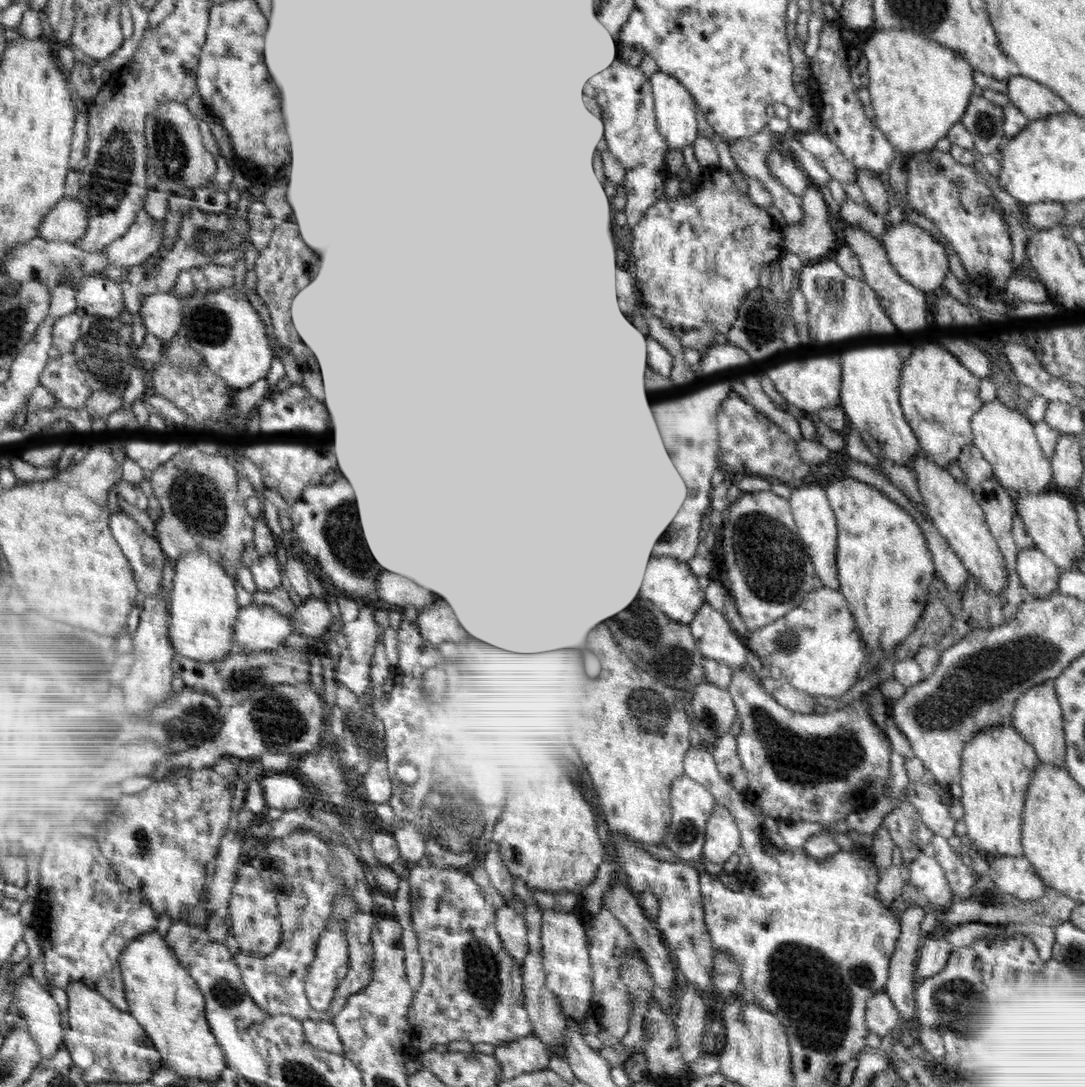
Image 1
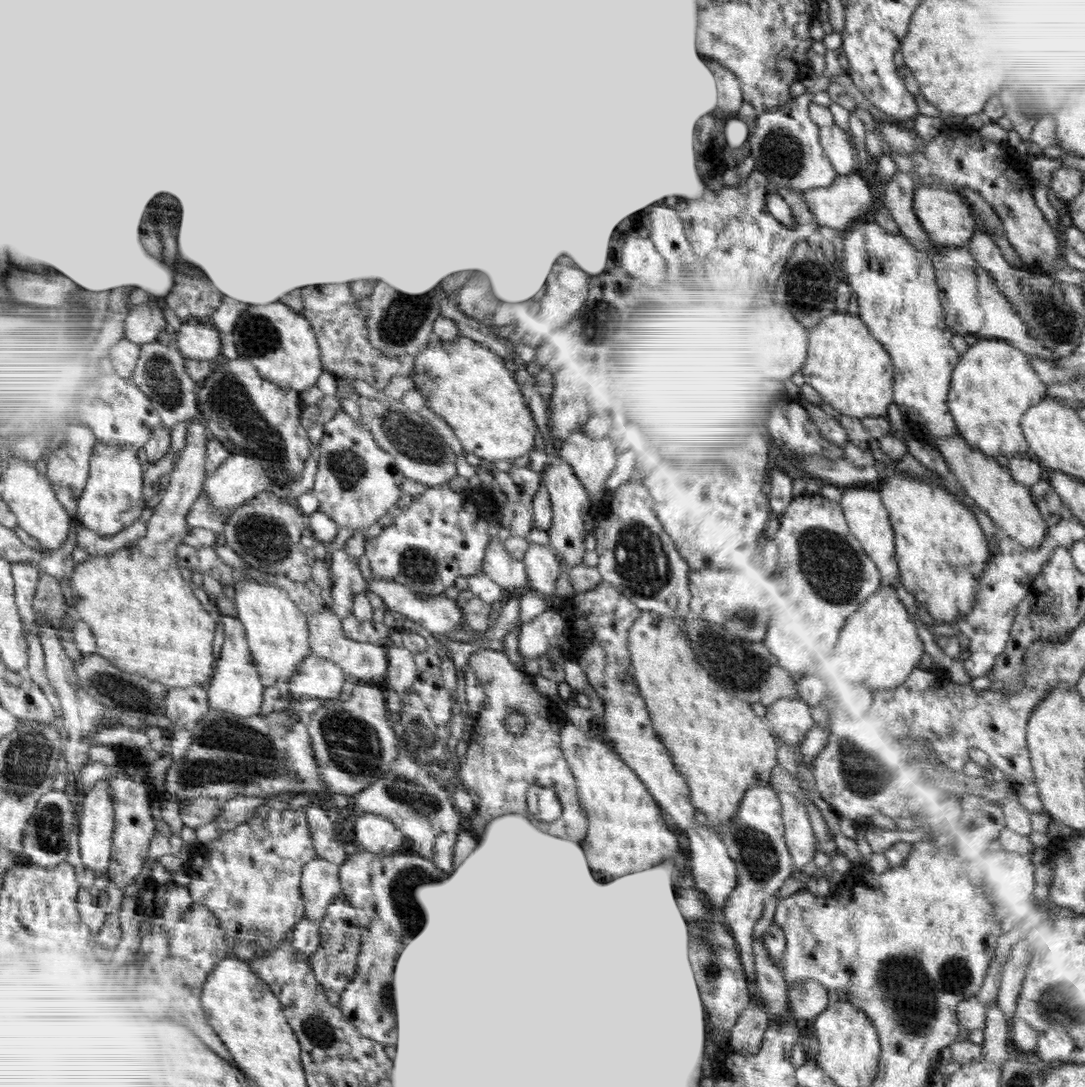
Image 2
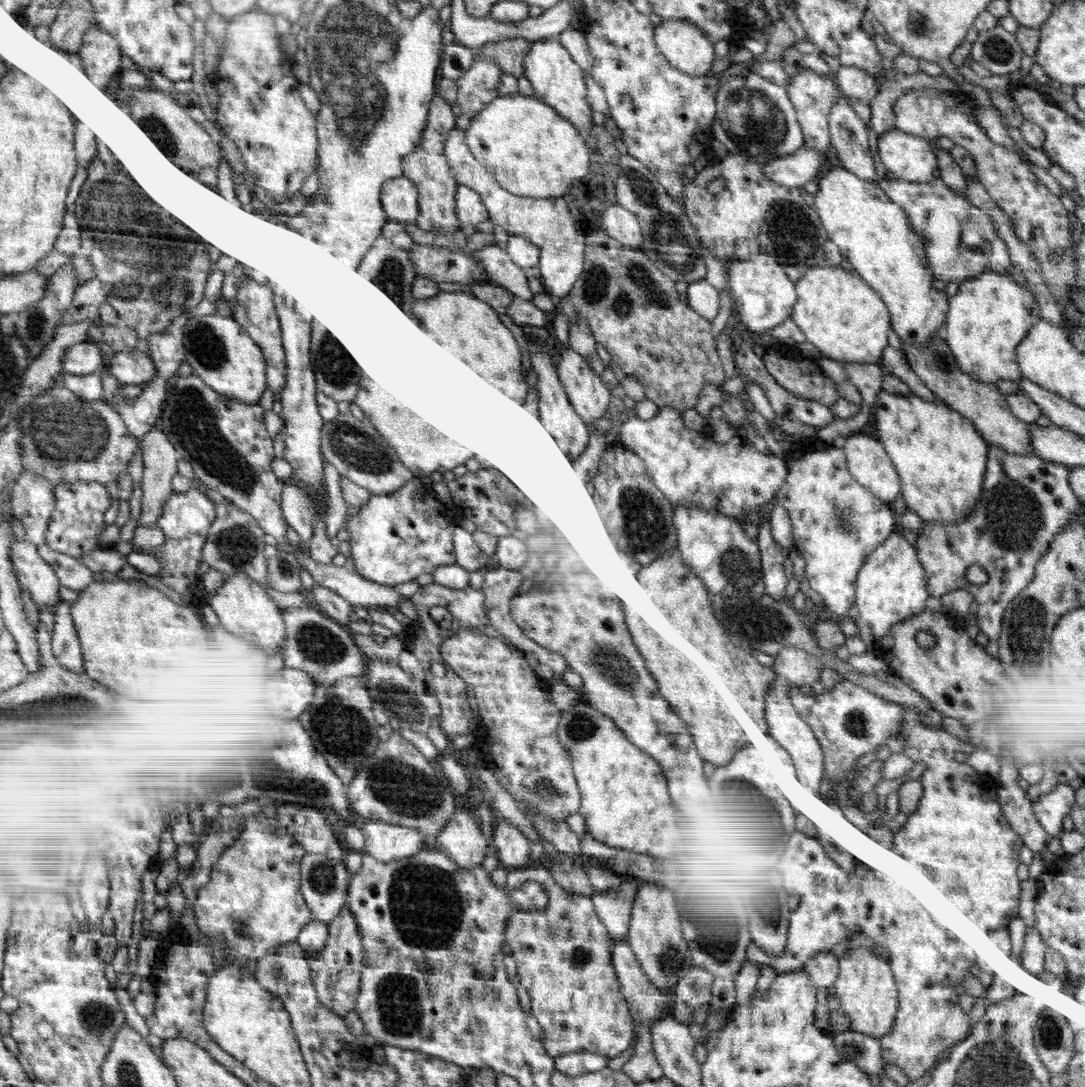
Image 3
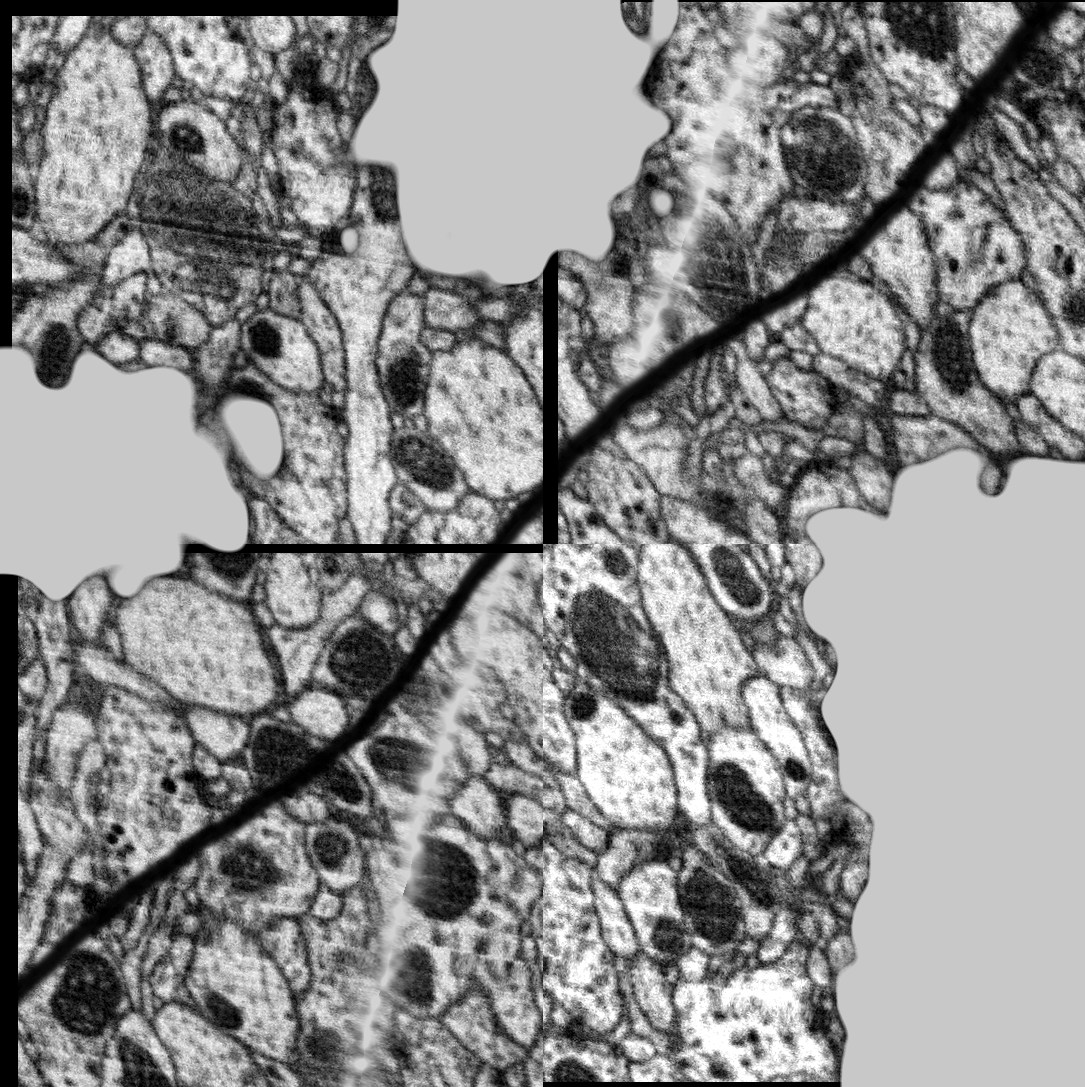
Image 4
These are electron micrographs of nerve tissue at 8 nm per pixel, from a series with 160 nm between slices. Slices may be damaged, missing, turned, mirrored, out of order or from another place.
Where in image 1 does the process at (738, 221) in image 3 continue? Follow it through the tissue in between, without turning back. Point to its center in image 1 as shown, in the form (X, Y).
(695, 257)

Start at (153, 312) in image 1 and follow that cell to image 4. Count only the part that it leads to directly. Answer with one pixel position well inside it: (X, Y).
(159, 355)

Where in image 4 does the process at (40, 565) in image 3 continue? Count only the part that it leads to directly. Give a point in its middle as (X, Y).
(91, 598)

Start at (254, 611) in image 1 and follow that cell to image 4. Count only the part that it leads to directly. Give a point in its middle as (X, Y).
(321, 712)

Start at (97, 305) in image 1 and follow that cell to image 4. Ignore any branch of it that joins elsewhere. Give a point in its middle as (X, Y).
(116, 349)

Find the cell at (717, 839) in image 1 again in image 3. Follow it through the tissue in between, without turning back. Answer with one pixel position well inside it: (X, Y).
(786, 726)

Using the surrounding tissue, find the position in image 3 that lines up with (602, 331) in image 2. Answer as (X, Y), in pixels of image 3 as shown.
(601, 301)

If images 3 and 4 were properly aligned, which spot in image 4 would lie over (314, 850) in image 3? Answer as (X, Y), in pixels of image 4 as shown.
(322, 829)

